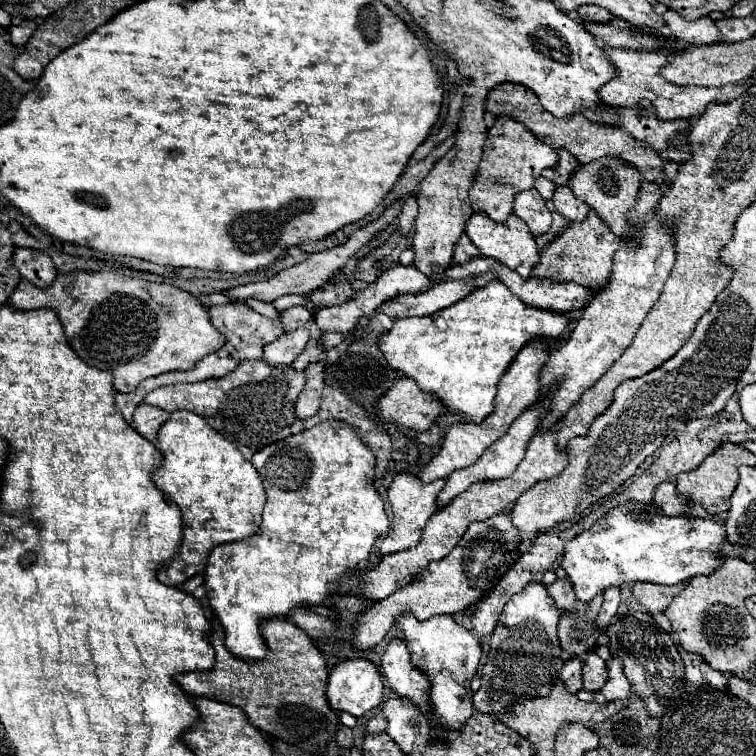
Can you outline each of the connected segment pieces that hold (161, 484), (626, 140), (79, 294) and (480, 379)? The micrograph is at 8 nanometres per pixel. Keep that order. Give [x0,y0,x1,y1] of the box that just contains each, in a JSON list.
[[151,412,265,586],[487,82,669,182],[9,270,225,392],[379,280,571,422]]

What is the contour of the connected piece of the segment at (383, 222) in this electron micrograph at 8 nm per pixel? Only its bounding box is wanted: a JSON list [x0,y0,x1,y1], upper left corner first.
[225,200,403,302]

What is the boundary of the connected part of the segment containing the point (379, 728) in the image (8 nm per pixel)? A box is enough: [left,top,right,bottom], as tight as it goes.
[367,712,387,734]

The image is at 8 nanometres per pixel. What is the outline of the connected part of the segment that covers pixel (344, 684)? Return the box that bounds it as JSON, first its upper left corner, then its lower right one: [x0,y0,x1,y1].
[327,658,383,718]

